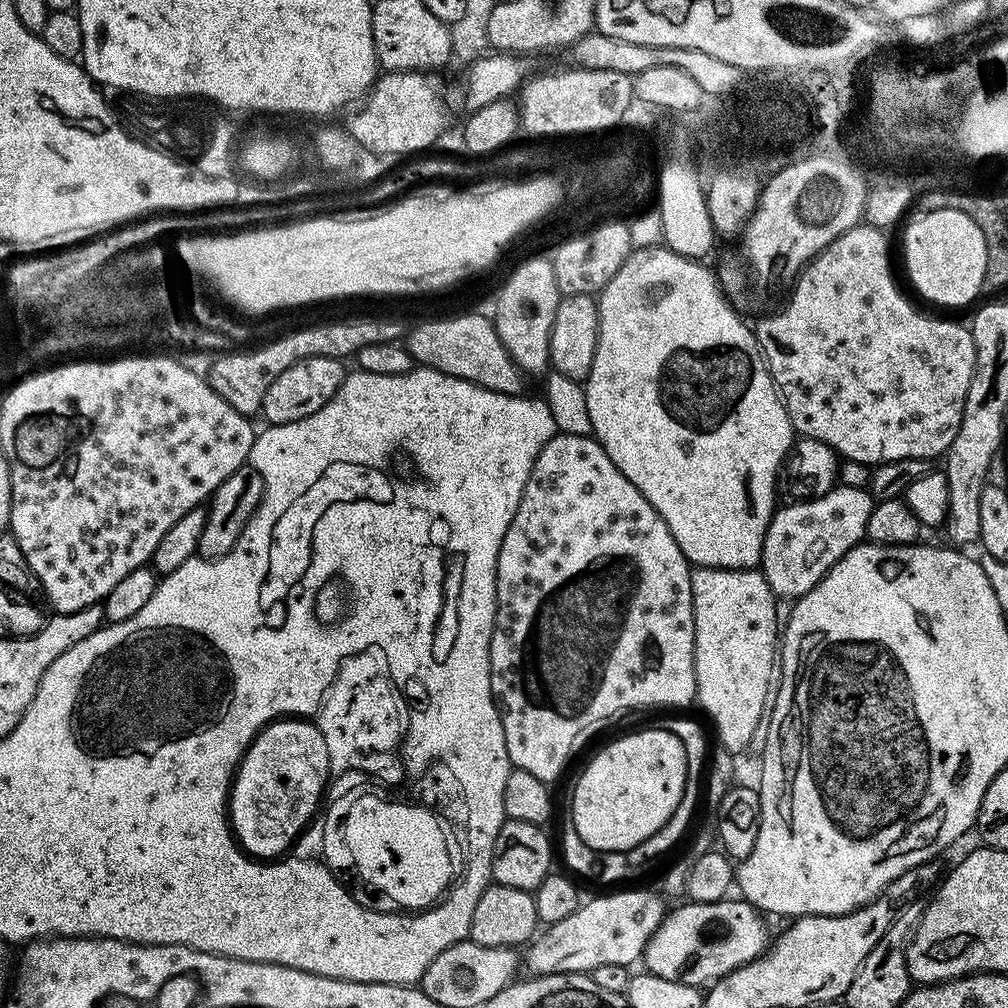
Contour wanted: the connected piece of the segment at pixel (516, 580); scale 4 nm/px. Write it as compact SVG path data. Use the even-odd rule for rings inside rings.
M561 431L554 438L550 438L550 442L546 442L546 446L542 446L542 450L530 470L530 478L522 490L522 498L518 502L518 510L502 538L502 546L498 550L498 566L496 567L496 625L490 638L490 686L492 687L492 697L496 699L496 706L500 710L500 721L502 722L502 730L506 738L506 754L510 763L512 763L513 769L521 768L526 770L526 774L534 774L534 778L538 778L542 783L549 786L555 785L555 780L563 774L564 767L568 764L568 751L571 750L572 743L576 740L576 735L579 732L586 731L591 724L600 724L603 720L608 720L611 716L616 716L619 712L626 711L627 708L644 708L647 704L669 704L672 708L680 708L683 704L690 702L692 704L697 699L695 678L695 608L691 596L692 571L693 569L690 567L687 558L682 554L682 550L678 550L678 542L674 542L674 534L670 534L670 530L666 526L664 519L658 514L658 510L654 510L654 506L650 506L650 502L638 490L638 486L634 486L634 482L630 482L630 478L626 478L626 474L622 474L622 470L618 470L618 466L614 466L610 454L606 454L604 447L595 438L588 434L579 436L576 432Z

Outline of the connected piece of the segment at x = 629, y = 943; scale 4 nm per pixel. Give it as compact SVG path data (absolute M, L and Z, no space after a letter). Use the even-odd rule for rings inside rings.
M632 888L629 892L616 892L620 890L612 890L609 896L596 896L593 900L585 899L583 903L581 903L579 908L574 910L574 914L570 914L570 918L562 918L562 922L554 922L553 924L547 925L527 945L526 951L528 953L523 953L522 956L522 964L526 969L528 967L527 975L529 977L534 976L549 976L550 974L562 974L563 972L578 972L581 974L591 974L592 971L598 966L606 966L607 964L623 964L625 966L632 966L632 963L639 961L641 956L643 955L644 948L648 945L648 939L652 936L656 927L664 921L664 917L666 915L666 907L664 908L664 903L666 903L665 897L660 894L659 891L653 890L653 892L647 892L644 888Z

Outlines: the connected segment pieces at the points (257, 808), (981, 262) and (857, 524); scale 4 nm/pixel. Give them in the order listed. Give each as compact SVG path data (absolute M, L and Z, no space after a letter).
M266 722L264 736L258 740L254 750L250 752L248 760L240 768L224 770L224 786L222 792L230 794L228 800L228 828L232 838L240 842L238 846L246 854L270 856L278 852L290 836L298 830L298 826L306 824L306 818L316 802L318 790L324 782L326 774L326 746L320 734L304 724L273 724Z
M933 207L933 212L928 212L925 216L920 216L917 220L912 220L908 224L908 229L904 232L904 264L908 267L908 276L912 279L912 284L928 300L933 300L936 304L945 304L948 308L960 308L963 304L968 304L976 295L981 295L984 286L984 275L986 274L986 238L982 238L982 230L966 214L958 210L949 208Z
M840 484L818 498L779 507L767 528L760 563L775 595L792 600L808 593L845 553L865 539L874 504L867 489Z

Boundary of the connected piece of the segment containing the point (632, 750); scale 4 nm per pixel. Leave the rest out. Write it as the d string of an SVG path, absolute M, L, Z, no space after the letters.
M667 727L632 732L608 744L576 780L570 823L591 848L627 852L654 834L682 802L686 786L686 750Z

